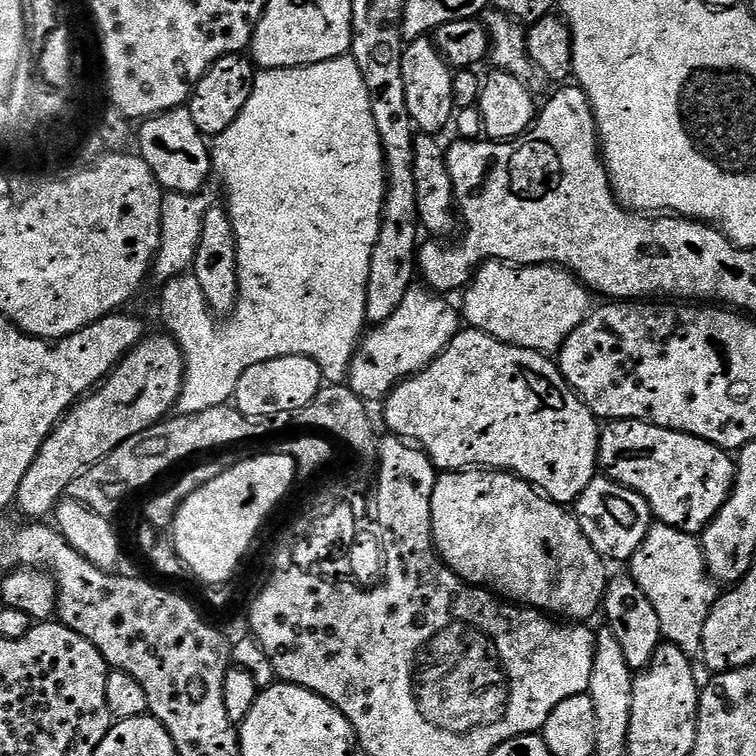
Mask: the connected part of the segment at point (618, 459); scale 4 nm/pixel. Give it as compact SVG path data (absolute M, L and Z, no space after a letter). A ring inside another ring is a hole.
M613 420L603 425L600 433L599 467L603 475L642 494L653 517L659 523L693 534L703 532L704 526L713 520L718 510L722 510L736 480L736 465L725 449L685 432L675 432L657 424L648 424L645 420Z

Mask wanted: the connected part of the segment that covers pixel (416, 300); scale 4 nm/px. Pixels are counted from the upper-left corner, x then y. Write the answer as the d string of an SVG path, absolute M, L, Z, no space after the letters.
M425 285L409 287L394 314L367 331L361 339L348 372L347 383L351 391L365 402L380 402L401 381L432 364L462 328L459 309L446 300L449 299Z

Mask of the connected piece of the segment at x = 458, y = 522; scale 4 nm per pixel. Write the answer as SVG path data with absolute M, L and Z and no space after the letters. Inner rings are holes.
M499 470L441 471L432 495L432 542L455 576L486 588L513 603L537 609L568 622L588 622L601 611L610 579L609 565L590 546L575 515L510 472Z

